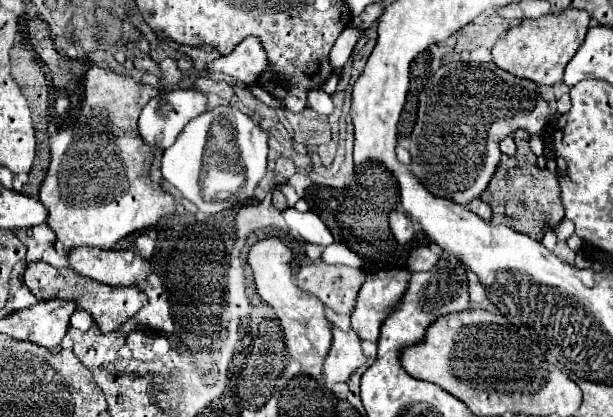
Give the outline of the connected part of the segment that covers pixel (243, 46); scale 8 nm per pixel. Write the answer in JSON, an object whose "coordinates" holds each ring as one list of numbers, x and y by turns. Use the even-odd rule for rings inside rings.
{"coordinates":[[248,36,242,40,232,54,220,56,206,66,208,74,228,74,246,84,254,84,258,74,268,66,268,58,258,36]]}

